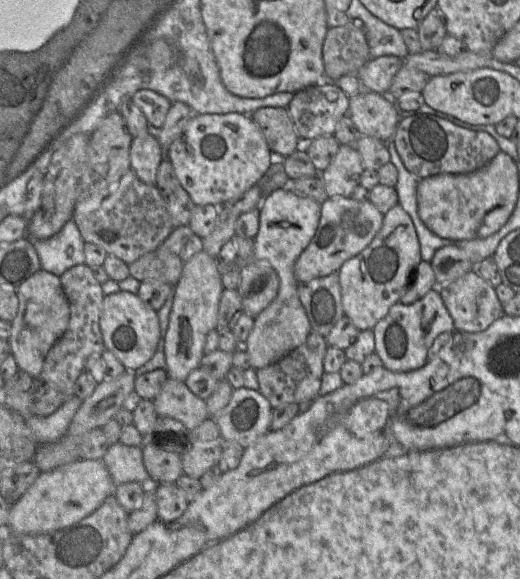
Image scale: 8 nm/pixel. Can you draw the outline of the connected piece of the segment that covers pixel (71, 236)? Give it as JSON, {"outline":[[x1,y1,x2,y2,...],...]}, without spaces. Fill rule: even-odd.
{"outline":[[73,220,67,221,62,230,49,239,32,240,40,260,41,269,52,273,57,277,60,277,66,270,74,266,85,264,85,241]]}

